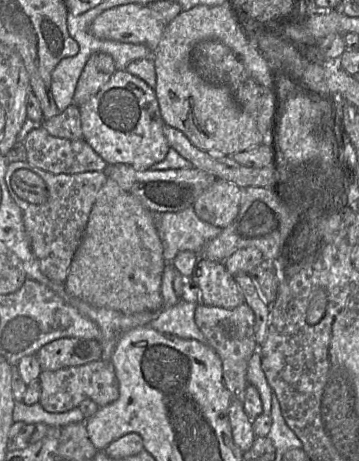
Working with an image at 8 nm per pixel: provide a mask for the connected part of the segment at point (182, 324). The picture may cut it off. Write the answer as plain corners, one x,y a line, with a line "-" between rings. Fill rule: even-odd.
181,299
175,306
163,308
155,320
143,327
207,344
206,338
195,323
196,306
197,303
189,303

